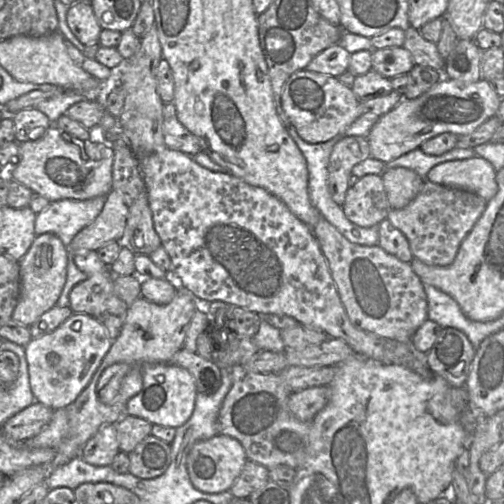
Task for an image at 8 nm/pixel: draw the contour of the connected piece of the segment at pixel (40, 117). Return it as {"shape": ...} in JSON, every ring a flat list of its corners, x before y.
{"shape":[[26,108,12,116,15,140,23,143,41,138,53,123,37,108]]}

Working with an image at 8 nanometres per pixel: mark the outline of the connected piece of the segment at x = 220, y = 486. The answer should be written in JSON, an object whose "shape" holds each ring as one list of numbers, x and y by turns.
{"shape":[[219,434,194,445,187,457,187,469,193,486,205,493,229,491,248,458,243,445,235,438]]}

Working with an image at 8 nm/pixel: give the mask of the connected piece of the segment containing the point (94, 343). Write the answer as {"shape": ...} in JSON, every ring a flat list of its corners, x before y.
{"shape":[[73,313,52,333,32,338,26,346,31,391,36,402,53,410,72,405,88,386,112,346,105,326,96,318]]}

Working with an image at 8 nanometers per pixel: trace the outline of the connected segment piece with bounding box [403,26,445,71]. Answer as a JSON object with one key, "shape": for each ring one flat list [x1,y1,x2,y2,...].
{"shape":[[410,26,405,31,403,47,411,53,416,65,444,70,445,60,438,51,437,43,425,40,418,29]]}

